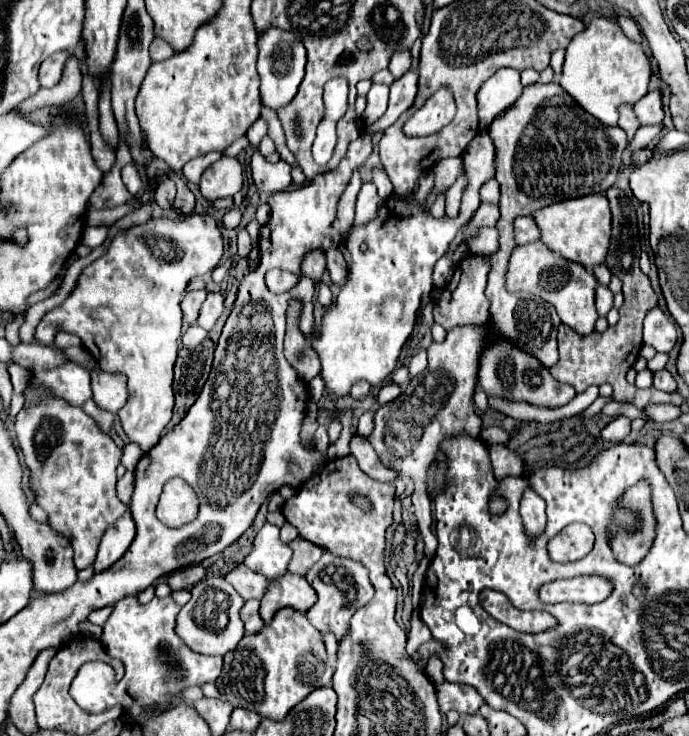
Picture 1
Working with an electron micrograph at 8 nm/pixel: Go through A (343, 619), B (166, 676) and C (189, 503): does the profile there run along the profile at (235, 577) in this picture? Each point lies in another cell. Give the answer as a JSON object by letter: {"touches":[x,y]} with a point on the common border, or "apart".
{"A":"apart","B":"apart","C":"apart"}

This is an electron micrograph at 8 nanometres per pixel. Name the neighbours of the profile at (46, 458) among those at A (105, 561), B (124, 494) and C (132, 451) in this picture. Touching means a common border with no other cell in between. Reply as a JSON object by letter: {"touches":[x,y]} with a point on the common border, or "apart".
{"A":{"touches":[103,535]},"B":{"touches":[117,495]},"C":{"touches":[120,456]}}

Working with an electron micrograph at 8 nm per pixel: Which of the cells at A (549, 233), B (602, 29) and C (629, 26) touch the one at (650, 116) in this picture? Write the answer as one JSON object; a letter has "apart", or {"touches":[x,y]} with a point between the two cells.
{"A":"apart","B":{"touches":[643,96]},"C":"apart"}

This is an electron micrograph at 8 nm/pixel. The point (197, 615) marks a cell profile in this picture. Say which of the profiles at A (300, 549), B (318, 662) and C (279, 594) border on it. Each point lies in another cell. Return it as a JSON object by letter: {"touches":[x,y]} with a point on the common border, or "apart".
{"A":"apart","B":{"touches":[236,646]},"C":"apart"}

